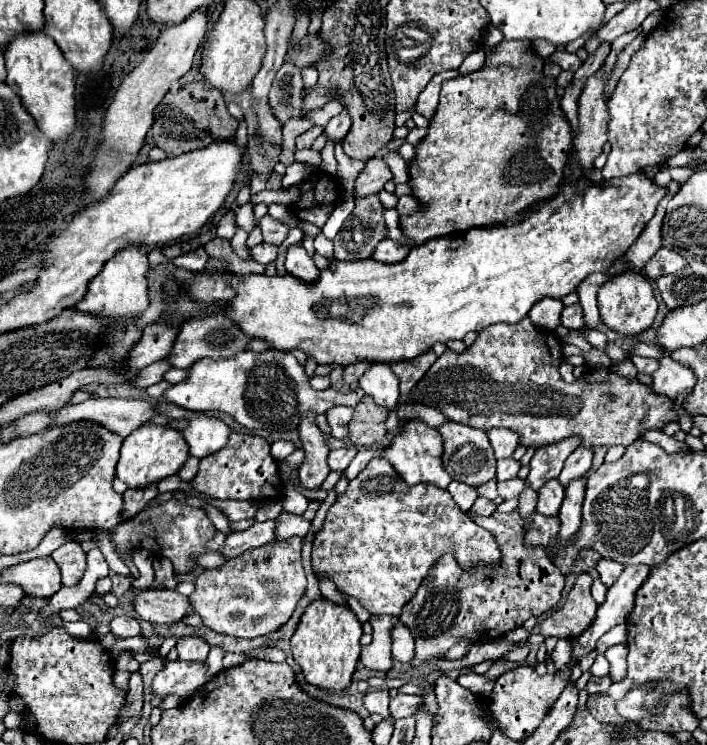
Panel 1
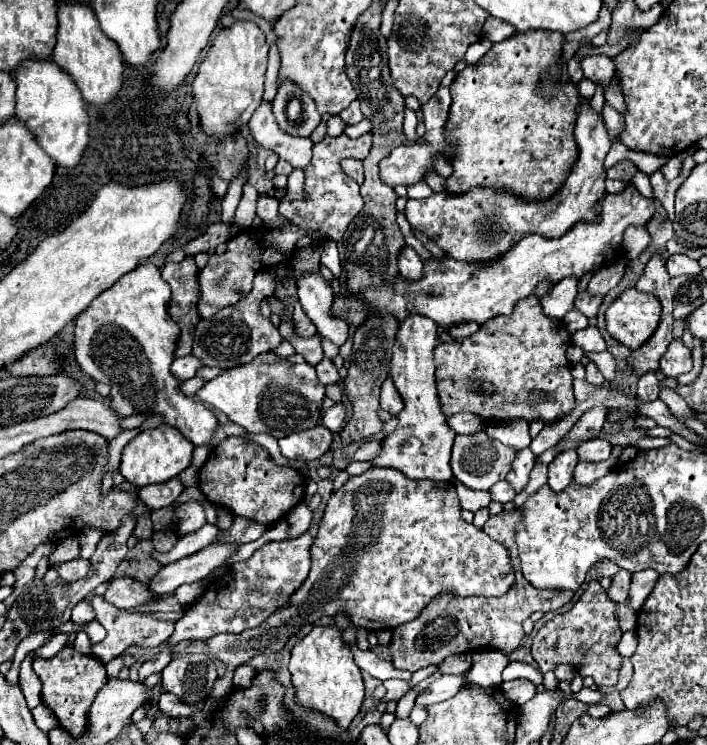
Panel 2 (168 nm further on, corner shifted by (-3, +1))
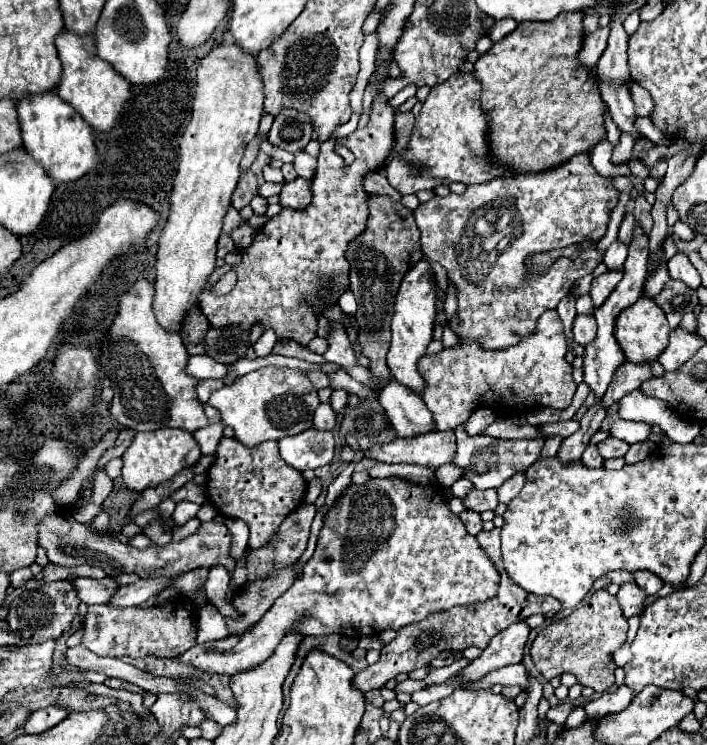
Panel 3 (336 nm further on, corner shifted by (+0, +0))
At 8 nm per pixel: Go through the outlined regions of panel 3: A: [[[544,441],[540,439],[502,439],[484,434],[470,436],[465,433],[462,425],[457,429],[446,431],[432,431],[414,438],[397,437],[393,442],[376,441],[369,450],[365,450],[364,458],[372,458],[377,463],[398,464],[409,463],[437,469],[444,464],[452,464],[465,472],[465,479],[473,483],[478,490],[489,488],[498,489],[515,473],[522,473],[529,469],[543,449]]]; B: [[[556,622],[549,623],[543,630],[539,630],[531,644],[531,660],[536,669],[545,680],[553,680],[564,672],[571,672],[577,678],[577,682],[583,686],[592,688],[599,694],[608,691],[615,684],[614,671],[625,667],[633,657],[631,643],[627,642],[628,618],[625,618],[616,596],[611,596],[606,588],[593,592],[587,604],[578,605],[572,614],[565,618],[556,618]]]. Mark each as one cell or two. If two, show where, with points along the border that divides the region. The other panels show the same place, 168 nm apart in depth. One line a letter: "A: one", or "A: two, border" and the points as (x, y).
A: two, border (454, 431), (455, 451), (451, 457), (451, 462)
B: two, border (626, 641), (613, 653), (613, 661), (618, 666)

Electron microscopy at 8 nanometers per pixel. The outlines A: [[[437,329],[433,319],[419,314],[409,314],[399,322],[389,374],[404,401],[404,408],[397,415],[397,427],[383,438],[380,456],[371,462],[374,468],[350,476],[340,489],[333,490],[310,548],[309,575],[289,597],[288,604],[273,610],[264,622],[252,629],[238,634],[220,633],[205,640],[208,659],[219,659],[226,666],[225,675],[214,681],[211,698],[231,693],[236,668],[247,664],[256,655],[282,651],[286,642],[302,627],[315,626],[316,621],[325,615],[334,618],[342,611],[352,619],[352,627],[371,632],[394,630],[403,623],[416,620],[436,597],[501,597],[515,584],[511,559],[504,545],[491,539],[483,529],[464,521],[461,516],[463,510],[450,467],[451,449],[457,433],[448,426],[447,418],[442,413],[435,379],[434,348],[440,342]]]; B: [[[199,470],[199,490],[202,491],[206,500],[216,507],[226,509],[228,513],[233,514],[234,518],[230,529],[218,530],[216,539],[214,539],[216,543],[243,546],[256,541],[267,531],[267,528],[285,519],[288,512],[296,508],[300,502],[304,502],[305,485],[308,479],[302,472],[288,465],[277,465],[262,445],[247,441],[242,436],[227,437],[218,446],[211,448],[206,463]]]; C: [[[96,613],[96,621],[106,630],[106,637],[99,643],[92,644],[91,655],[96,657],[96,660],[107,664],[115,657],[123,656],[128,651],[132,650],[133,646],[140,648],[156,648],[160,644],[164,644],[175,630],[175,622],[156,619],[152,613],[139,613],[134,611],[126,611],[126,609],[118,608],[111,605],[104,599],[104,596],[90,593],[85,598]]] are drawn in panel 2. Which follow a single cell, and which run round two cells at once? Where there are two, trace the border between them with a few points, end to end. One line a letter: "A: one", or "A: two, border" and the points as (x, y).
A: two, border (375, 466), (401, 470), (410, 478), (430, 478), (432, 480), (452, 482)
B: two, border (233, 516), (246, 517), (266, 528)
C: one

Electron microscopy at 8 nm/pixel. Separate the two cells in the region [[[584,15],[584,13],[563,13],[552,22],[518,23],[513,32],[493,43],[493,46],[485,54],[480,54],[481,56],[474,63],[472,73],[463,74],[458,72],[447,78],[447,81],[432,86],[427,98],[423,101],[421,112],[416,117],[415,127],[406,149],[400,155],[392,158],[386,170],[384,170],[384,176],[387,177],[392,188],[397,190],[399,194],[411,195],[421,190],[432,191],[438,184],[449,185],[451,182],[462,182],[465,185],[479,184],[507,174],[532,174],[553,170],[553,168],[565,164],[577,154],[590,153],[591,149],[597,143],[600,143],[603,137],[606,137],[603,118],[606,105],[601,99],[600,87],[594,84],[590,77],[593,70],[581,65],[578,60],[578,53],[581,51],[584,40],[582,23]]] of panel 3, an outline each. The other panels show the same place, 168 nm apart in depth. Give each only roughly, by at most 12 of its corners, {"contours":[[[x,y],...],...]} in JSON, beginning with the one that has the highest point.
{"contours":[[[584,13],[474,63],[489,159],[553,170],[606,137]],[[480,82],[431,87],[384,176],[399,194],[507,175]]]}

